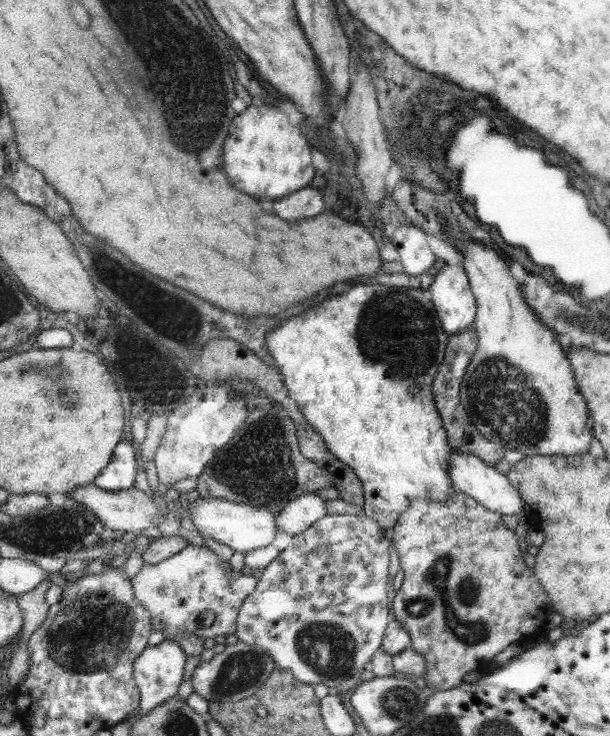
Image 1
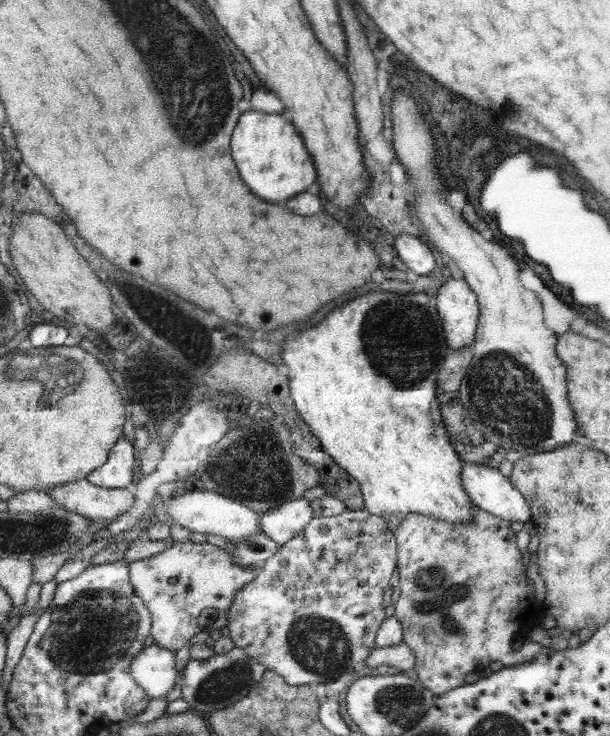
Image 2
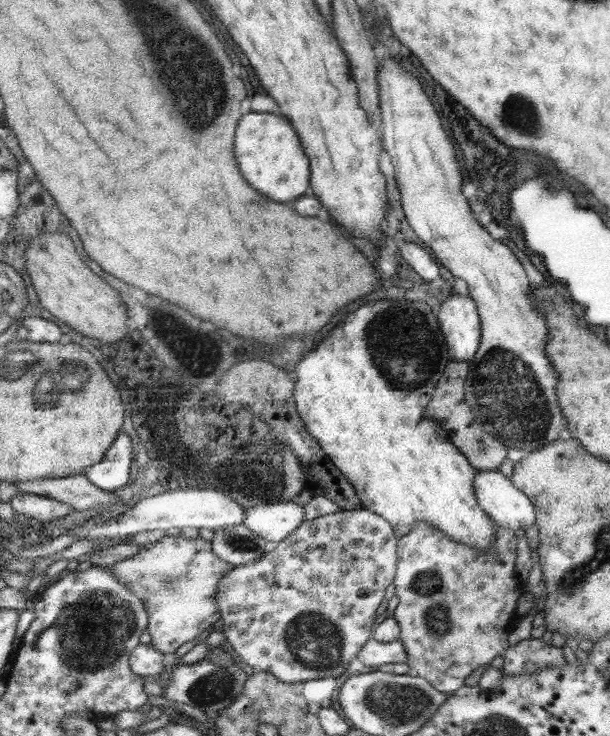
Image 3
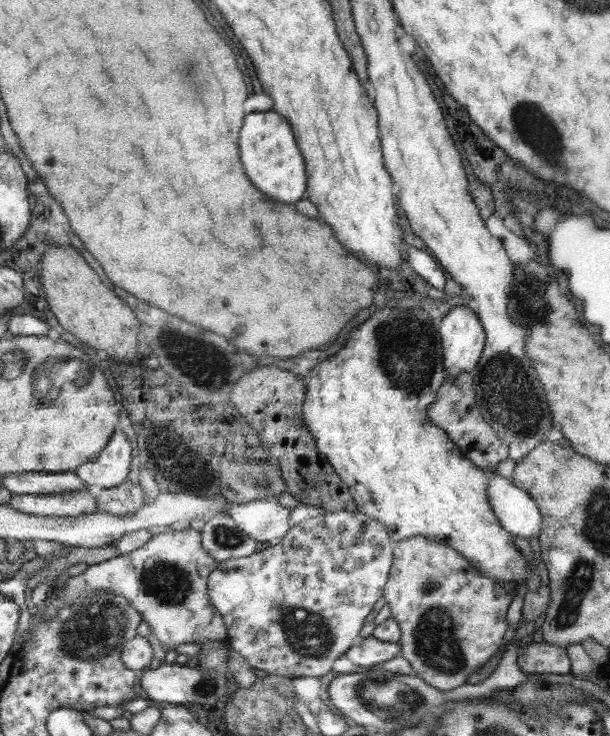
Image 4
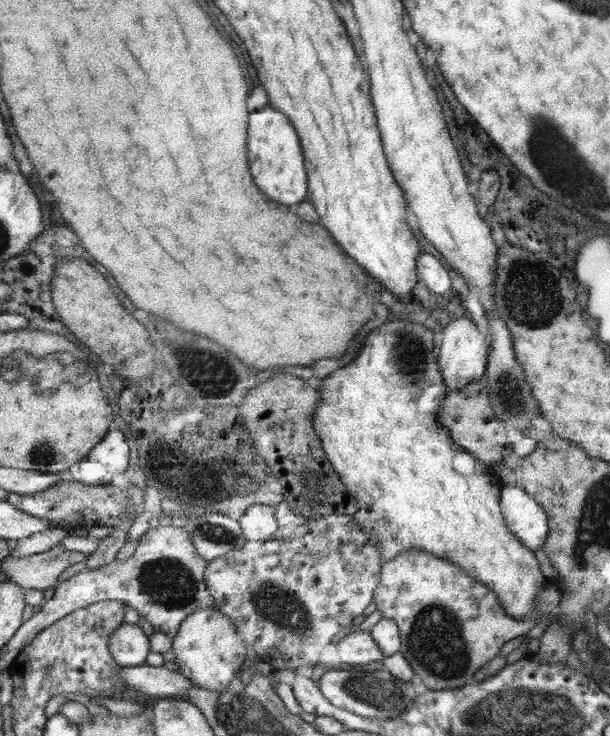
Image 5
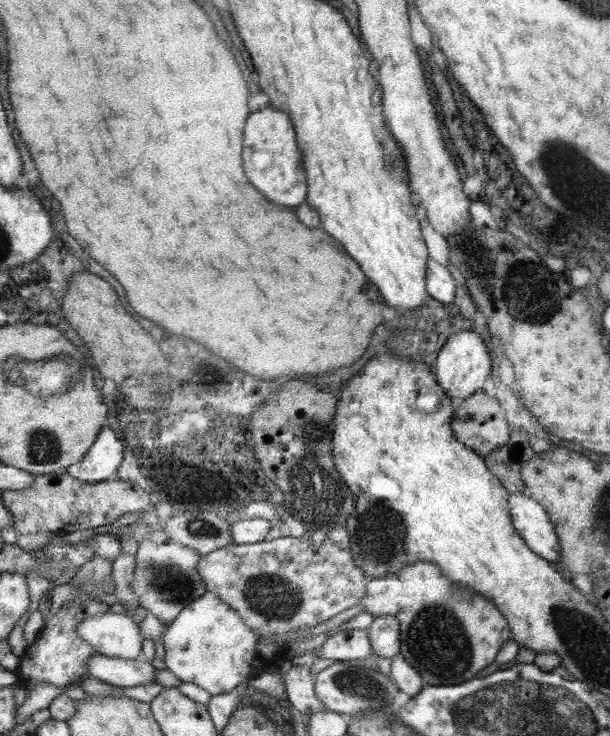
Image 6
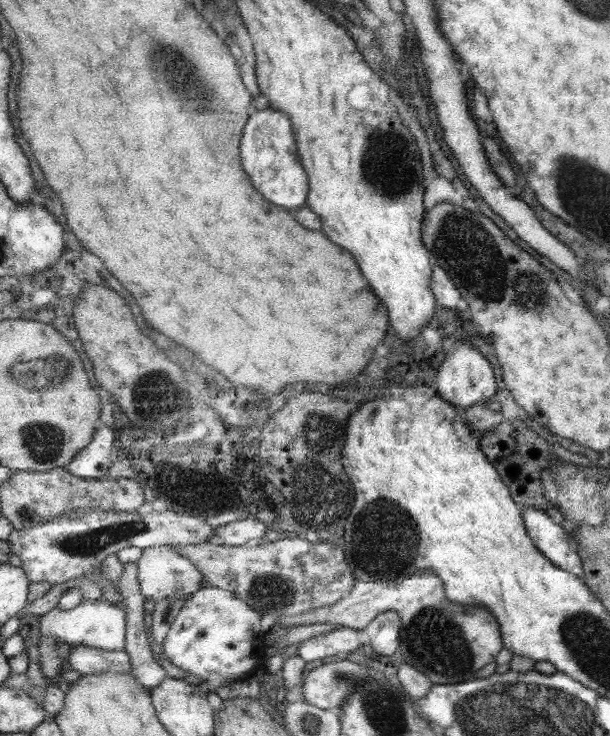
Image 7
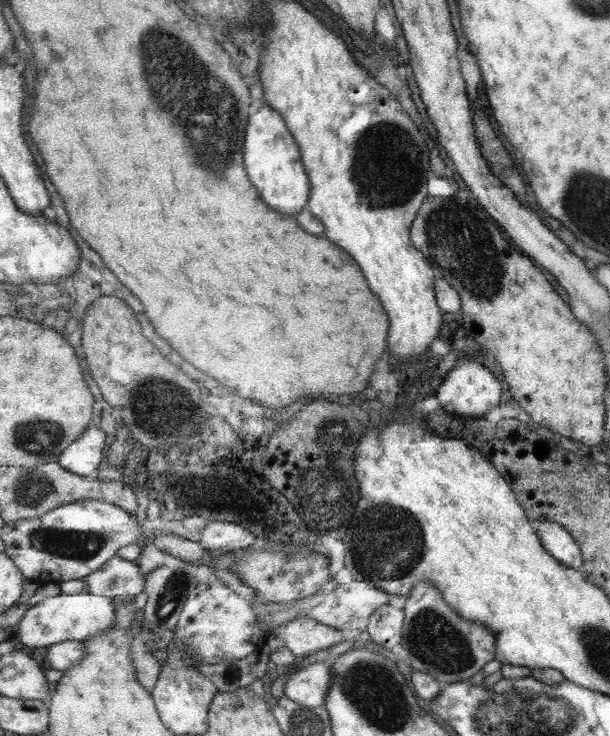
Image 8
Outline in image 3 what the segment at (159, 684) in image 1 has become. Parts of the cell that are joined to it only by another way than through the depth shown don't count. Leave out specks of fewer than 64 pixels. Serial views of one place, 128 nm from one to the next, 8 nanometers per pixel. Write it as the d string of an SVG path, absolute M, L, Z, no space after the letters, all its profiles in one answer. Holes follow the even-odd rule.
M140 644L132 650L128 663L133 672L140 675L145 682L157 683L160 682L159 676L163 672L166 659L166 656L150 644Z

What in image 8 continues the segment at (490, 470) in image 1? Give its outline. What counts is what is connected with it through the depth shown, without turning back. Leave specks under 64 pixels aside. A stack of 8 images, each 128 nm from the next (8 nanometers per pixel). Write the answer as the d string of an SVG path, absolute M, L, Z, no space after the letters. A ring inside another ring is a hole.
M543 521L534 523L534 527L544 549L557 562L565 567L572 567L573 570L579 570L582 565L579 546L572 536L561 528L561 525Z

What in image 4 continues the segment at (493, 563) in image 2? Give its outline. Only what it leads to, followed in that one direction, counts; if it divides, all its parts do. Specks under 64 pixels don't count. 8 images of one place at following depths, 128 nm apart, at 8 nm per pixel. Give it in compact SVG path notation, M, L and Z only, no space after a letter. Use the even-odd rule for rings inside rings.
M419 535L399 541L393 547L388 582L381 594L381 602L377 602L373 610L379 611L384 605L391 609L389 618L397 622L400 630L399 654L409 662L412 674L433 688L448 691L465 684L469 674L485 666L485 662L505 646L505 634L513 630L513 622L509 622L513 597L511 585L501 585L499 581L482 575L453 547ZM545 643L518 648L517 666L523 674L567 674L570 670L565 649Z

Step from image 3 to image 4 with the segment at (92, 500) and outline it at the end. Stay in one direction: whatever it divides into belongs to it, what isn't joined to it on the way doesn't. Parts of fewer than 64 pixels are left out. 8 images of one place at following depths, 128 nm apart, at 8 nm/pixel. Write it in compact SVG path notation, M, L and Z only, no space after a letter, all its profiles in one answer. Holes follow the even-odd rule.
M76 472L65 473L21 473L7 474L3 476L3 486L12 495L32 494L47 495L77 492L77 490L88 490L84 482L77 477Z

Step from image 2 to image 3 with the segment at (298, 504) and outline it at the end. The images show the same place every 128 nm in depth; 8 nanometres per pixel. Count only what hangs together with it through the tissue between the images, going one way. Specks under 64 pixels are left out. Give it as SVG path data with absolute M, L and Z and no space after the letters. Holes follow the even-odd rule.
M293 502L257 504L244 510L241 524L267 542L281 542L303 521L303 507Z

